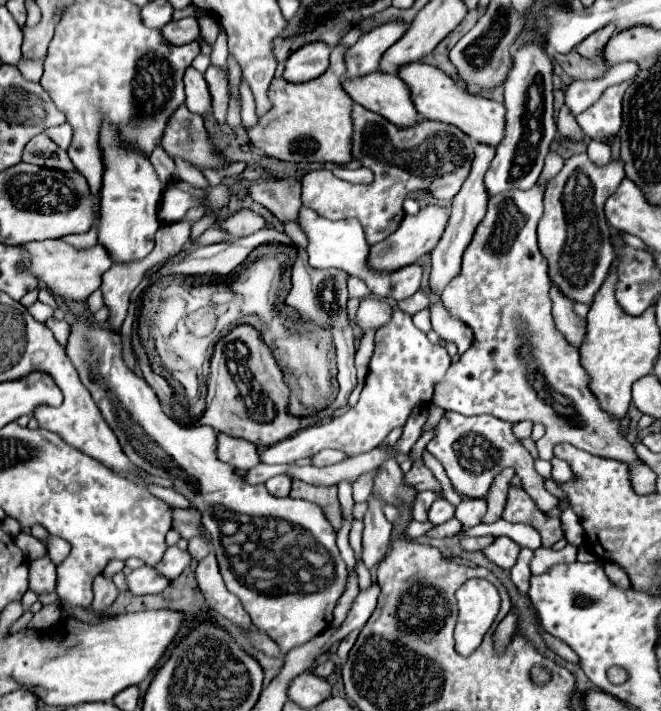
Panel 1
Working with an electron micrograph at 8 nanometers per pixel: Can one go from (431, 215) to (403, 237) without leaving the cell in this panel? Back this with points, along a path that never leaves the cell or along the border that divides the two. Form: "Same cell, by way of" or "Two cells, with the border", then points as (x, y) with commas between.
Same cell, by way of (415, 227)

